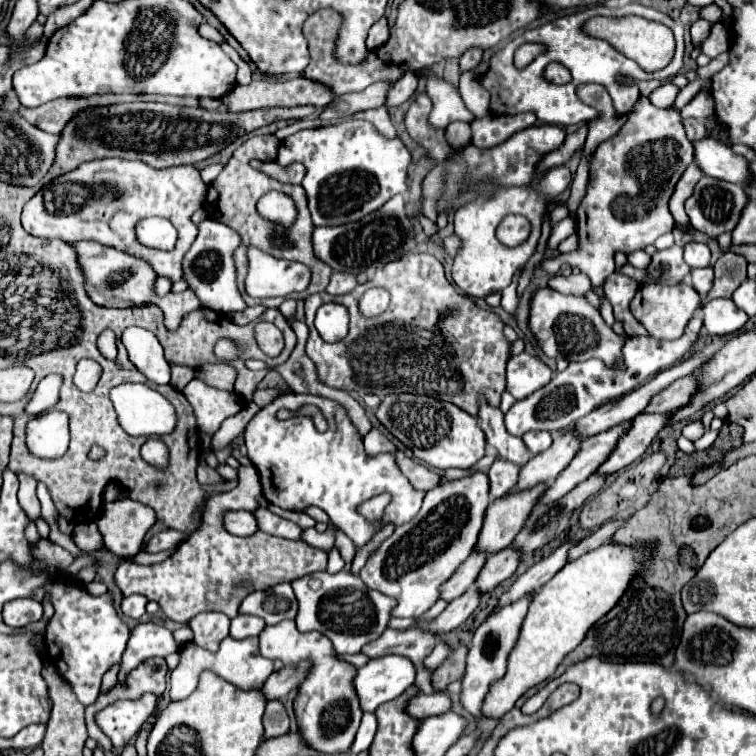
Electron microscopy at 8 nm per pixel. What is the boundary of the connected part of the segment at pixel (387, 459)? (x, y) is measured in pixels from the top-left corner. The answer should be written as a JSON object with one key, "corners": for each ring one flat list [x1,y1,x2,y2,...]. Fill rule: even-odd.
{"corners":[[292,392,280,394,270,402,270,406,264,406,250,420,244,436,246,436,248,456,256,464,264,498,268,502,284,510,296,510,296,512,300,512,308,504,322,508,330,516,330,520,338,528,342,528,346,536,352,538,352,542,358,548,364,546,384,524,394,522,396,526,400,526,404,522,410,522,422,506,426,492,414,490,408,478,394,464,392,454,368,456,364,452,362,438,352,426,346,410,332,400,310,396,310,394,292,394],[292,402,301,402,301,407,302,402,303,405,318,406,328,420,328,430,318,432,312,420,306,416,294,416,290,420,280,422,276,418,276,412,280,408,292,412,299,410,292,409],[382,492,390,492,392,502,386,508,382,524,370,524,356,512,356,506,362,504,366,498,372,498]]}

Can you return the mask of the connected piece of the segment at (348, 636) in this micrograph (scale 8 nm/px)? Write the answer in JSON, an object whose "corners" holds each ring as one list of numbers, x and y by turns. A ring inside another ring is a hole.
{"corners":[[340,570,338,574,328,572,314,572,310,576,302,576,292,582,292,588,298,598,298,616,296,626,300,632,316,630,330,638,334,644,334,650,338,654,356,654,364,644,372,642,386,630,386,624,390,620,390,610,394,608,394,598,384,596,378,590,368,588,360,576,354,576,352,572],[310,580,320,580,320,588,312,590]]}

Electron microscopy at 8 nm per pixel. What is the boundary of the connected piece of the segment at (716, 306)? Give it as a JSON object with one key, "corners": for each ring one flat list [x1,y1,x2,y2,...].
{"corners":[[716,298,702,306,704,314,704,328,712,336,726,336,734,334,744,328,748,322,748,314,740,310,730,298]]}

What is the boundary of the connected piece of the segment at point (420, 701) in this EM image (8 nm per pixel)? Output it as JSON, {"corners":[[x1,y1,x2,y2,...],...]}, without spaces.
{"corners":[[434,692,434,694,418,694,406,702,406,712,412,718,426,718,426,716,438,716,450,710,450,698,446,692]]}

